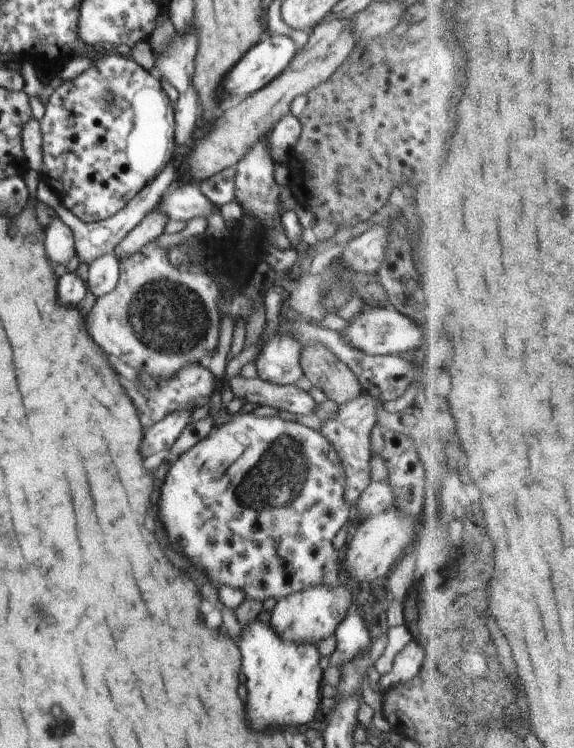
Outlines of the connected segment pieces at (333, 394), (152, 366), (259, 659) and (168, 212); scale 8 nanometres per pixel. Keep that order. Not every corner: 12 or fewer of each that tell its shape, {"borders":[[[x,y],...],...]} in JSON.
{"borders":[[[323,344],[304,345],[304,376],[338,406],[363,393]],[[154,241],[120,261],[94,342],[169,379],[218,346],[218,285]],[[254,621],[240,635],[246,724],[256,732],[316,716],[316,643]],[[196,184],[172,186],[157,208],[188,222],[220,210]]]}

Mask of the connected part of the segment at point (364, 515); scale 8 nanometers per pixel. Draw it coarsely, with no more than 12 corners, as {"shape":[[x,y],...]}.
{"shape":[[371,481],[356,500],[358,520],[393,507],[391,486]]}

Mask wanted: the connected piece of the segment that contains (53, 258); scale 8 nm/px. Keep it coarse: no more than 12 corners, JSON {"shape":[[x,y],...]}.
{"shape":[[59,218],[44,229],[46,256],[67,265],[76,253],[72,229]]}

